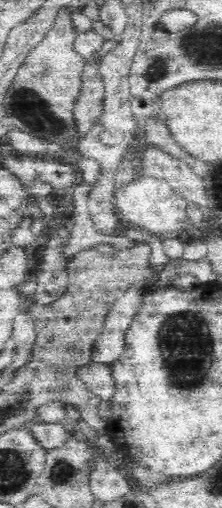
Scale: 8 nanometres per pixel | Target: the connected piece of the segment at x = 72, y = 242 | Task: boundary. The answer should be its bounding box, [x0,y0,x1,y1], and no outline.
[64,178,136,258]

